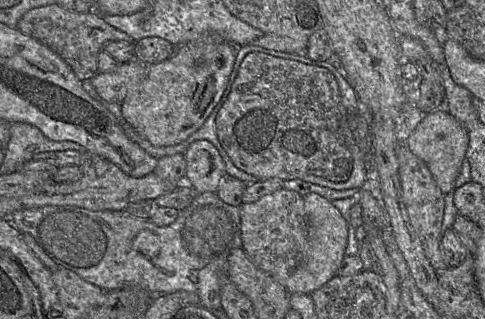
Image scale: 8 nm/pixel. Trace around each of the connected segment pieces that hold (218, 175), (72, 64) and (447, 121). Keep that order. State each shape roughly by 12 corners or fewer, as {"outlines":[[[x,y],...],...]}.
{"outlines":[[[207,140],[186,152],[185,182],[195,193],[216,192],[226,176]],[[57,4],[16,28],[58,54],[80,81],[99,72],[106,43],[135,44],[98,11]],[[448,111],[426,114],[406,143],[442,193],[452,191],[469,147]]]}

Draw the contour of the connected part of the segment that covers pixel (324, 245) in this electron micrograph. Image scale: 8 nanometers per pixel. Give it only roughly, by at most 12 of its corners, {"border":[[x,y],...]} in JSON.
{"border":[[303,196],[304,257],[286,282],[310,294],[337,275],[349,223],[331,201]]}

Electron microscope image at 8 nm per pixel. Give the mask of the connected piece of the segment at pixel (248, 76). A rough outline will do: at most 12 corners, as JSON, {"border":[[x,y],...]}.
{"border":[[254,46],[215,128],[259,179],[347,181],[336,77]]}

